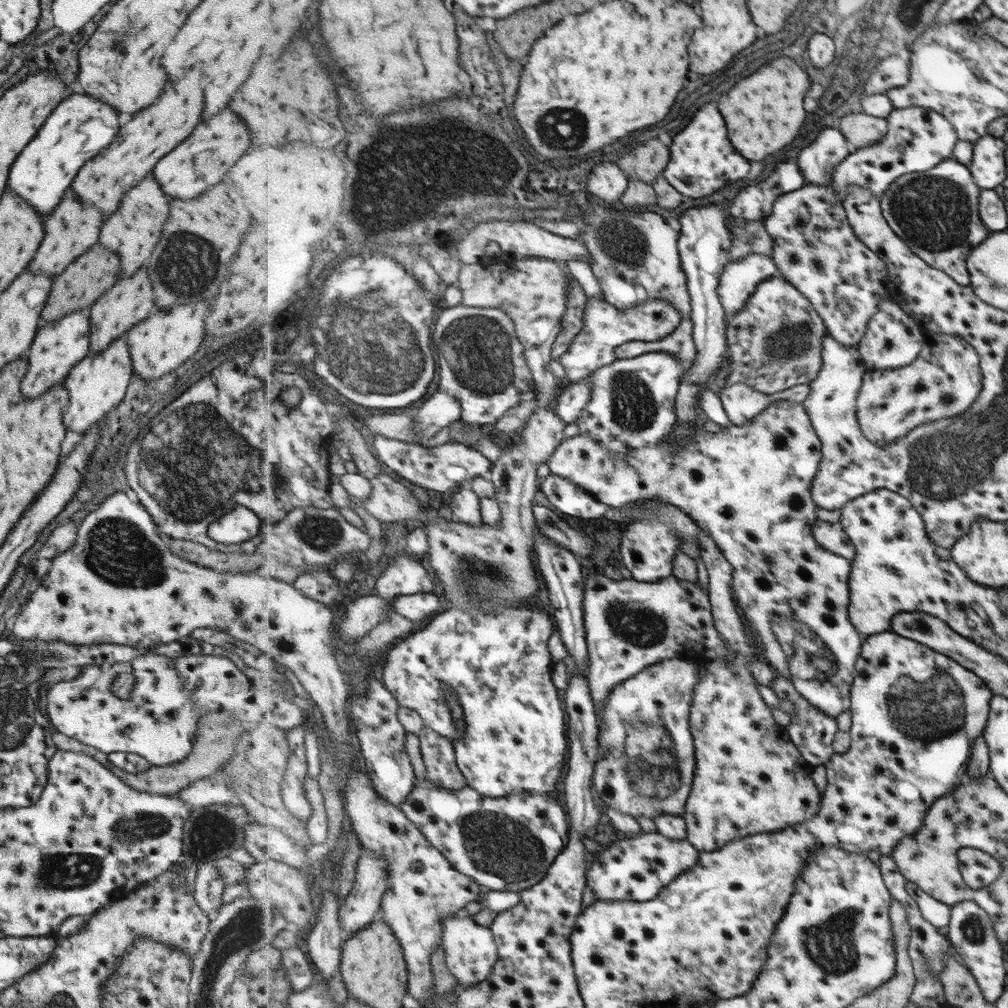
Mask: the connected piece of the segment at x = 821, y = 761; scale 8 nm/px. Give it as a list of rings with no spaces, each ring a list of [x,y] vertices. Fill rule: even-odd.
[[[775,678],[772,689],[779,698],[790,700],[797,705],[797,717],[791,720],[786,730],[790,733],[791,740],[802,751],[803,756],[815,766],[825,765],[830,762],[836,754],[833,751],[833,742],[835,742],[835,734],[840,731],[836,718],[831,718],[823,714],[817,707],[814,707],[807,698],[801,696],[796,690],[796,686],[792,679]]]

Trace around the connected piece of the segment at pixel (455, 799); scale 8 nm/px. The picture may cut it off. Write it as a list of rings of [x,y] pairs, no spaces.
[[[429,778],[416,781],[414,788],[413,793],[407,798],[407,801],[400,806],[407,815],[407,818],[410,818],[419,827],[419,830],[422,830],[423,834],[426,834],[426,837],[430,839],[433,846],[438,847],[439,851],[443,851],[447,860],[459,872],[475,879],[480,885],[483,885],[489,890],[512,890],[521,893],[524,890],[530,889],[532,886],[538,885],[547,876],[551,865],[554,864],[555,859],[563,852],[563,849],[566,848],[567,843],[570,841],[569,822],[567,822],[567,816],[569,814],[568,811],[565,812],[566,806],[561,804],[561,800],[557,800],[558,797],[555,793],[551,793],[547,797],[543,795],[531,795],[531,793],[512,793],[507,795],[507,797],[491,798],[479,795],[479,792],[475,791],[475,788],[471,786],[466,786],[461,791],[451,791],[451,789],[447,789],[446,787],[437,786]]]

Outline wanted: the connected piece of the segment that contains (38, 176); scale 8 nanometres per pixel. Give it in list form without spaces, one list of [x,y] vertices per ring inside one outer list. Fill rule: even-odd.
[[[71,94],[49,113],[35,137],[14,158],[8,171],[7,189],[26,201],[39,216],[47,216],[59,204],[63,191],[70,187],[83,163],[105,148],[117,130],[117,112],[111,106],[87,98],[87,94]]]

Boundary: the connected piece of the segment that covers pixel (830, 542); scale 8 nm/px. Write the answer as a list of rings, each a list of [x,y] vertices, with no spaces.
[[[818,519],[814,524],[815,538],[831,552],[835,551],[838,555],[854,560],[857,554],[856,546],[853,544],[851,537],[845,532],[841,522],[825,522]]]

